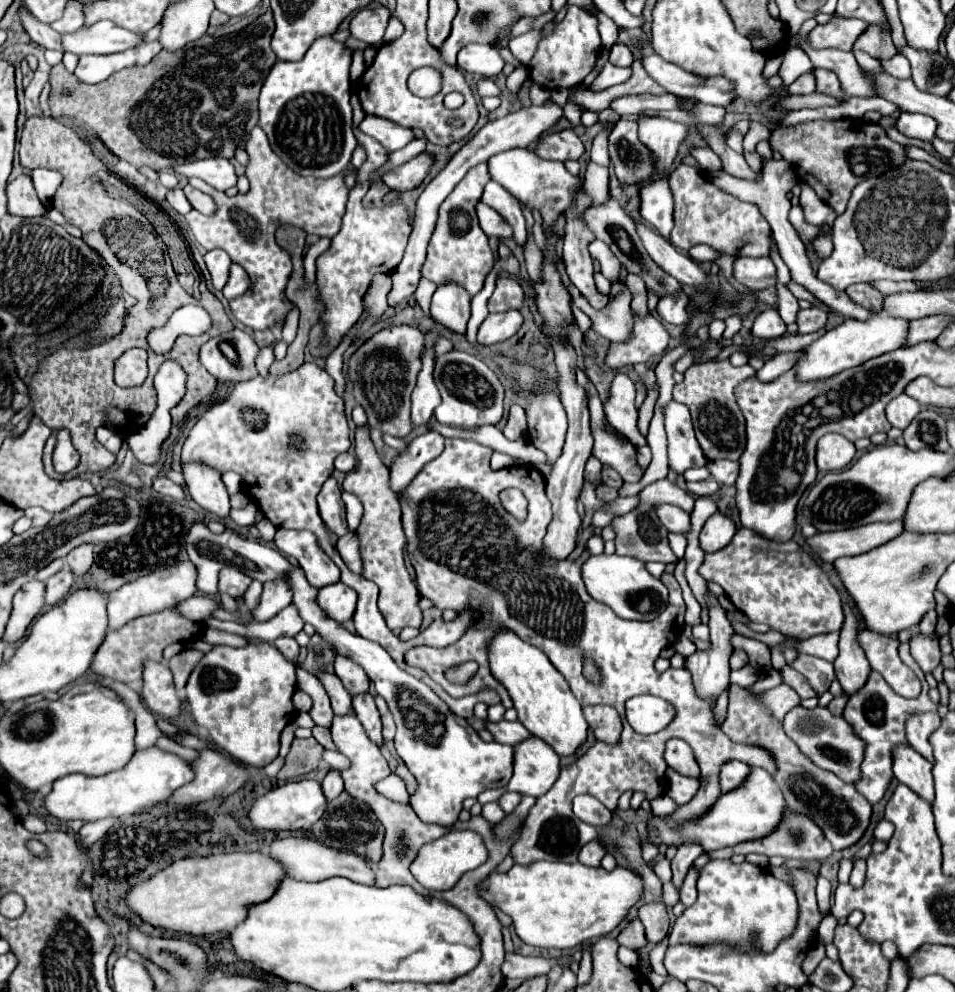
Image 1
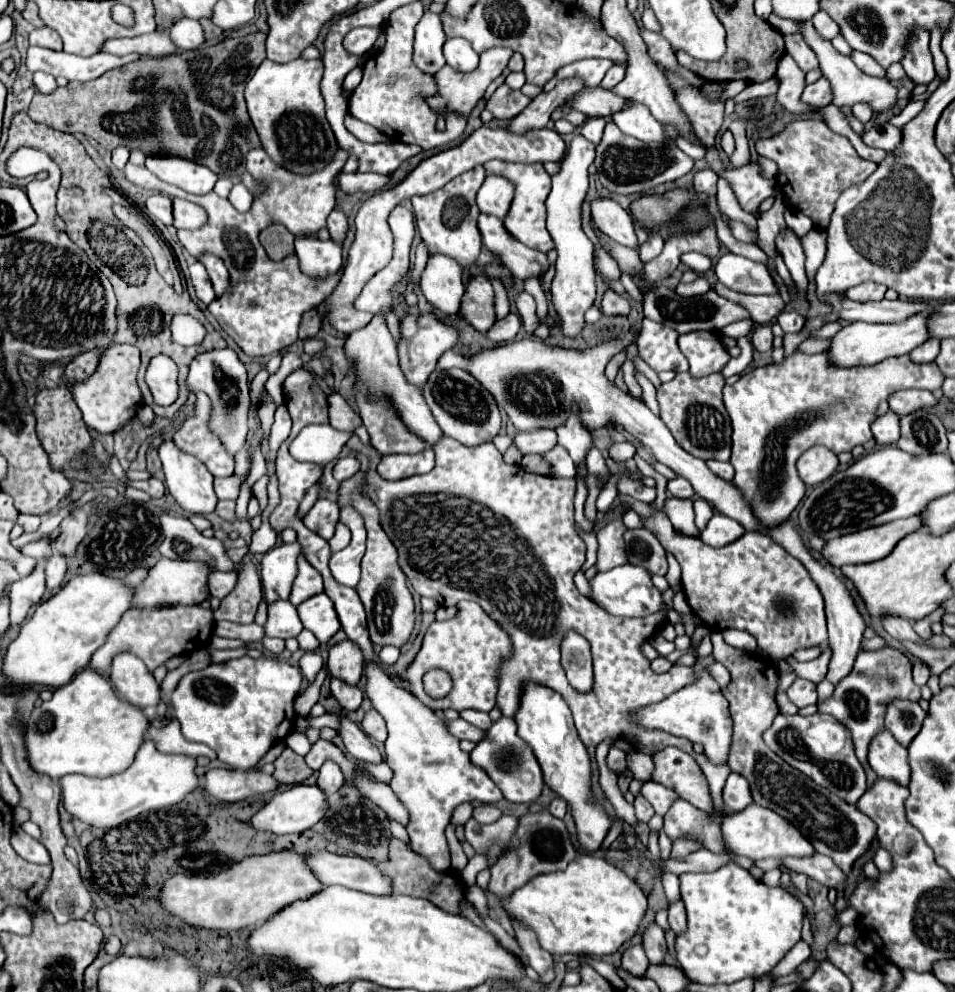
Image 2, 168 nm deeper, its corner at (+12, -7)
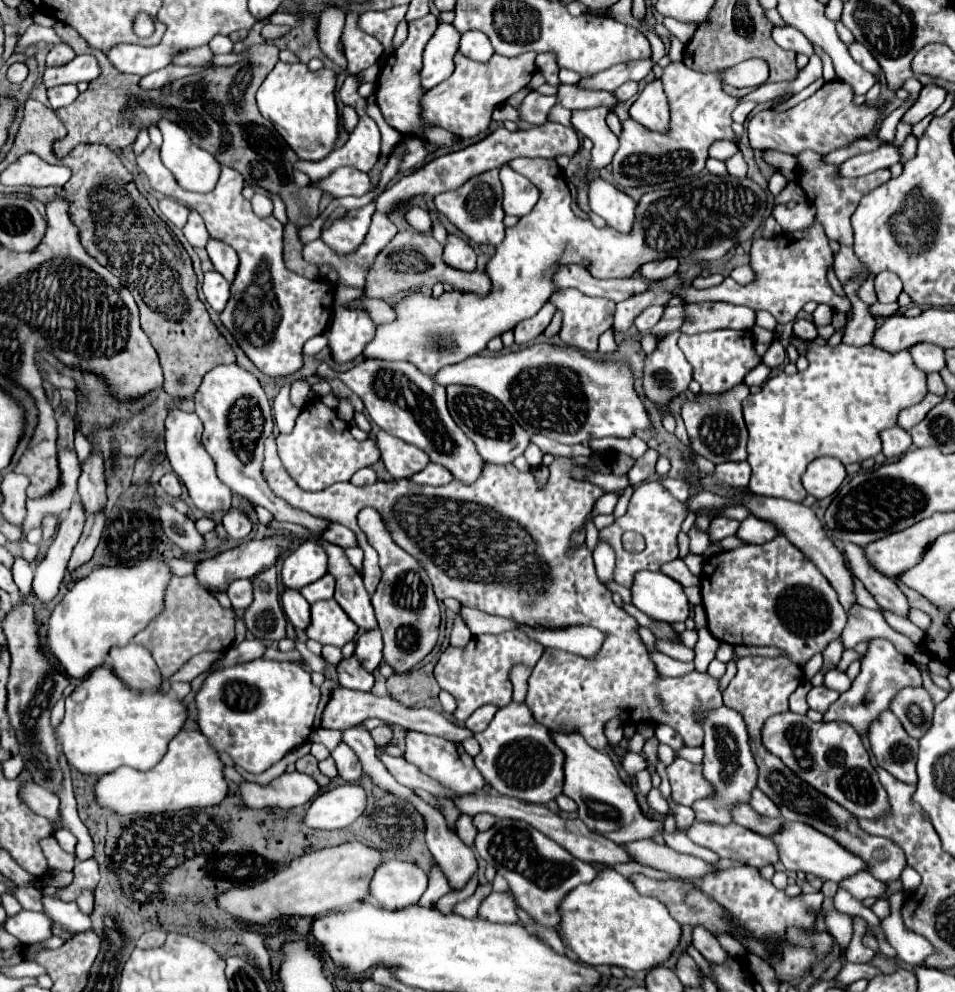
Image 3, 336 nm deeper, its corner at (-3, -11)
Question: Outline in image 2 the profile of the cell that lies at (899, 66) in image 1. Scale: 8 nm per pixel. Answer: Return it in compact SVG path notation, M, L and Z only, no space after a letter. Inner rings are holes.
M853 51L851 59L853 59L853 63L855 63L863 73L873 75L873 77L881 77L881 79L887 79L887 71L885 71L881 65L877 65L869 55L859 53L859 51Z

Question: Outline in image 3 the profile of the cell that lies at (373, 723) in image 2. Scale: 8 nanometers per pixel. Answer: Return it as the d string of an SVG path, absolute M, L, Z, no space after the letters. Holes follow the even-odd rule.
M388 725L376 727L376 729L372 729L370 733L372 733L372 739L374 739L374 743L376 743L378 747L382 747L382 745L388 745L388 743L392 741L392 729L390 729Z

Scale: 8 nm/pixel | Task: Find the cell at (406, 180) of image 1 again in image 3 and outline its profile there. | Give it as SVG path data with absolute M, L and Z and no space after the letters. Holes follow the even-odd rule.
M340 167L320 183L310 183L310 185L324 193L330 193L332 197L346 197L346 195L362 197L372 189L368 175L354 167Z

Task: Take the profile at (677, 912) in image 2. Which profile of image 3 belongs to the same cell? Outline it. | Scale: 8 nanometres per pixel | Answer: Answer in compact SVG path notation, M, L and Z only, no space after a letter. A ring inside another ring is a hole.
M694 927L694 941L692 943L708 963L720 965L720 963L728 961L728 953L720 947L718 939L714 935L710 935L710 931L706 931L704 927Z

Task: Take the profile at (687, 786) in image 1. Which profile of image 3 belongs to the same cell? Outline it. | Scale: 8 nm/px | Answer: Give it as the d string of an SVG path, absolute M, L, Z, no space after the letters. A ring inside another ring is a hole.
M694 821L686 835L702 847L712 849L720 857L750 865L750 867L764 867L764 865L776 865L778 851L776 843L772 843L770 837L764 837L760 833L748 831L740 825L710 825Z

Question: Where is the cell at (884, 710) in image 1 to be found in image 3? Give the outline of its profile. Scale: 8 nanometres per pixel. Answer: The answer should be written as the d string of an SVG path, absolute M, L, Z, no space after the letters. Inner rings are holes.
M872 639L868 643L868 651L860 659L860 673L852 681L850 689L840 695L840 699L824 713L824 721L846 721L850 723L858 733L868 733L870 723L890 707L892 697L896 691L904 687L918 687L922 685L920 671L916 665L908 665L908 659L902 657L894 645L888 639Z

